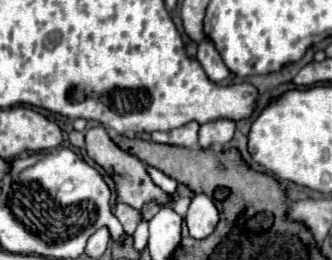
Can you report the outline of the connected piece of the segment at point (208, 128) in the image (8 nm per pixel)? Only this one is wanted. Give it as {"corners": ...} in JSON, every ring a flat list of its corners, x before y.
{"corners":[[231,120,207,122,199,130,199,144,201,144,201,148,223,146,233,138,233,134,235,134,235,122,231,122]]}

